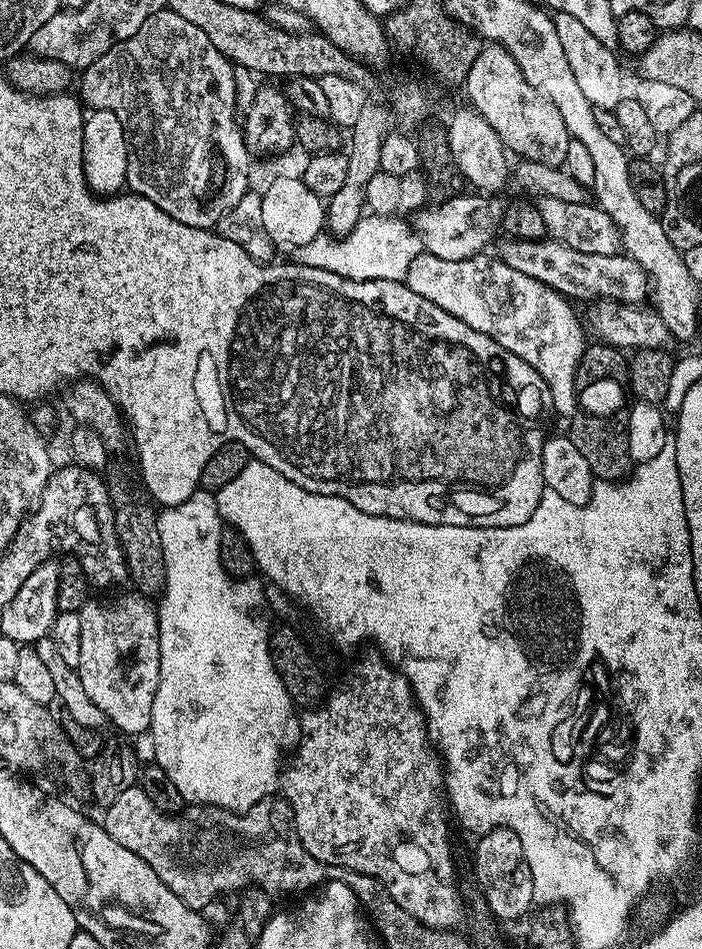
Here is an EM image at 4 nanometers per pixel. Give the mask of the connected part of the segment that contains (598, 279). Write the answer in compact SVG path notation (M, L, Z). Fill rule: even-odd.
M555 246L547 250L547 255L547 258L549 258L548 264L546 261L542 260L544 258L537 259L540 261L538 261L536 264L536 269L534 269L533 276L536 281L540 281L548 287L553 287L557 290L561 289L562 280L564 280L570 284L576 284L588 292L596 292L595 295L607 299L619 300L620 302L624 303L640 304L647 299L649 289L647 274L643 268L627 254L620 252L615 252L608 255L588 254L578 250L571 250Z

